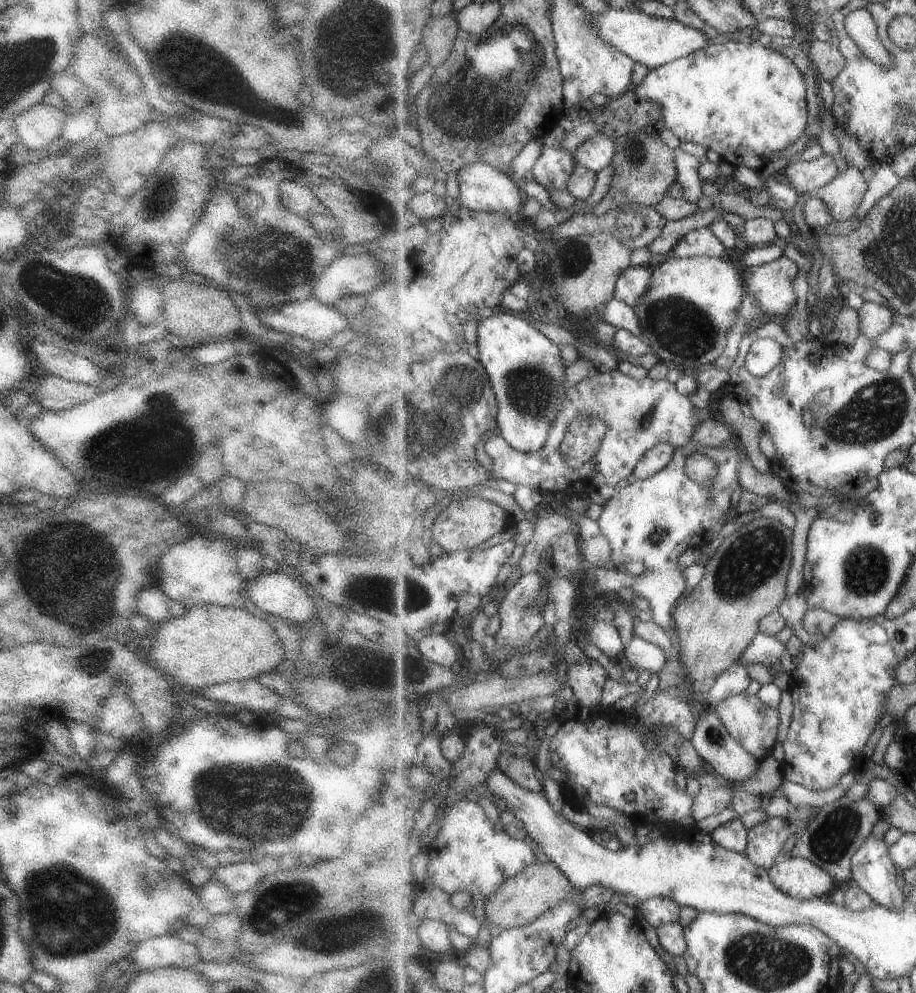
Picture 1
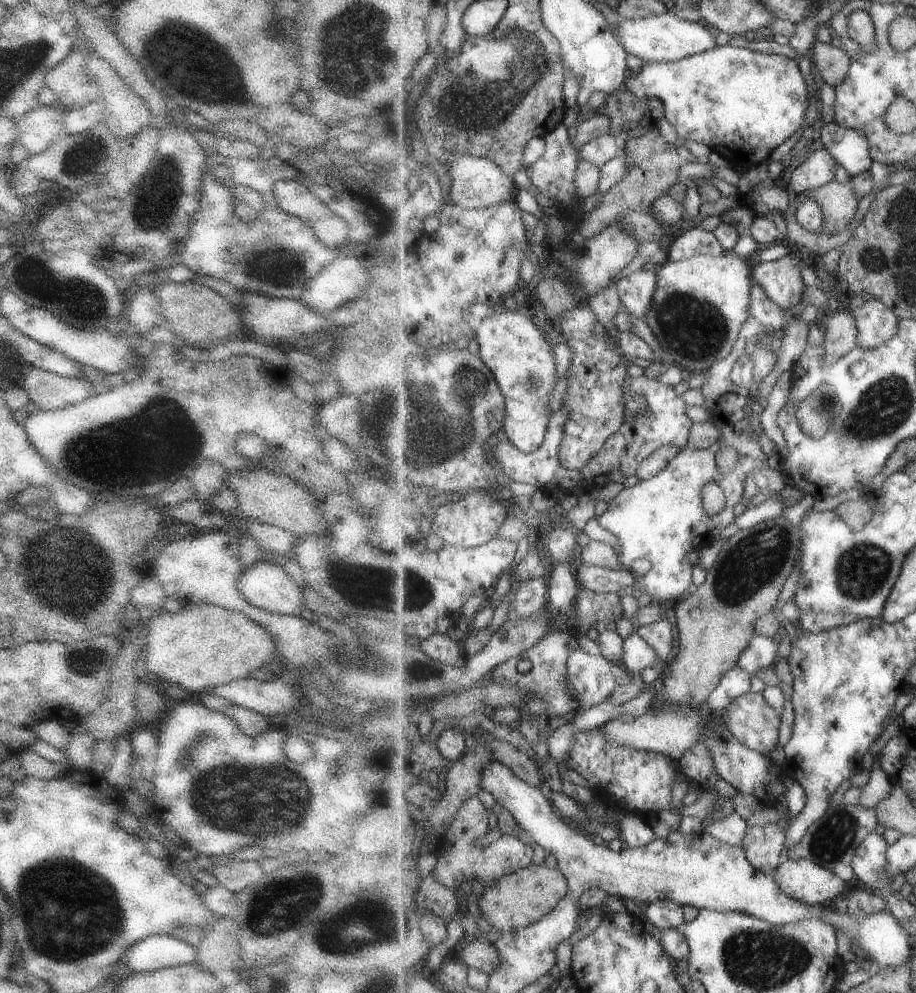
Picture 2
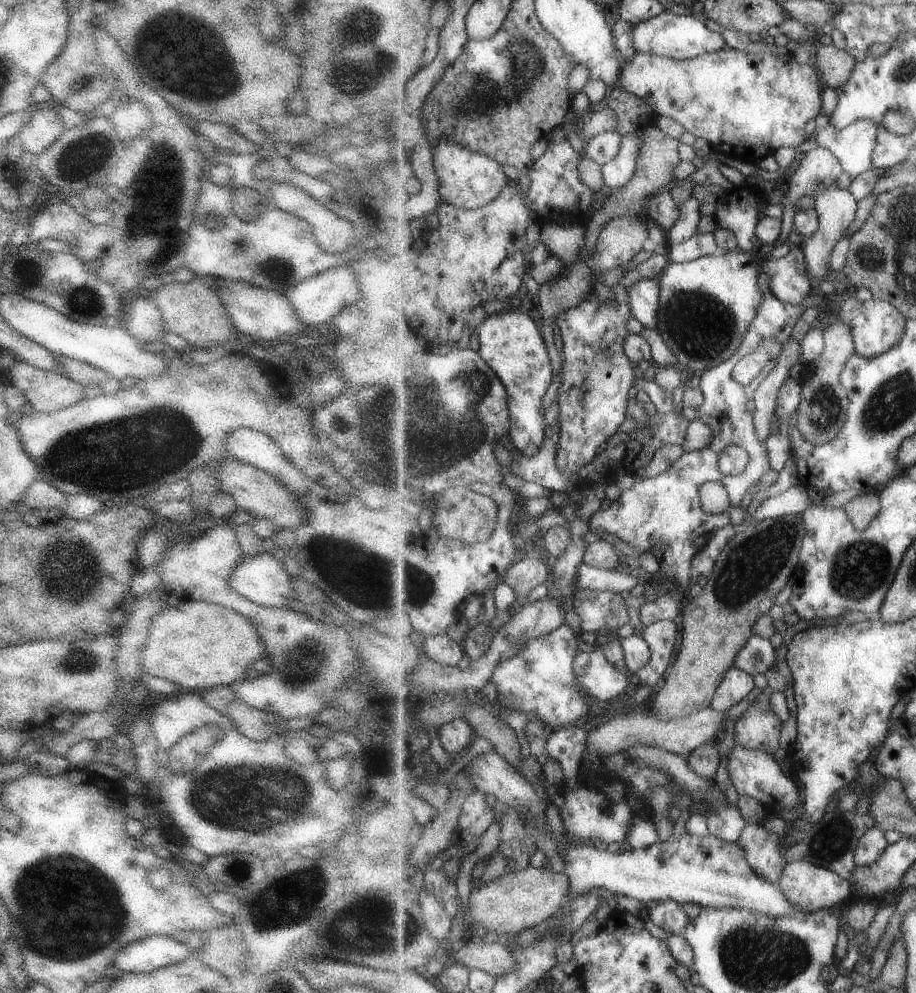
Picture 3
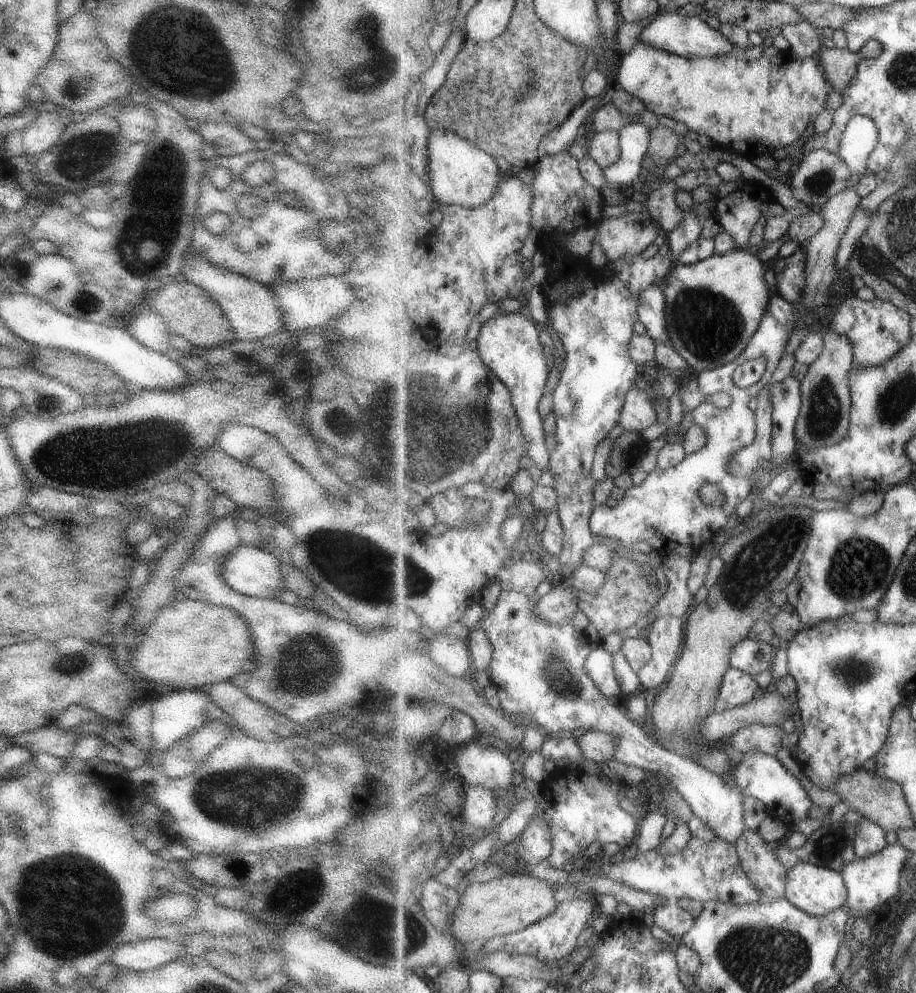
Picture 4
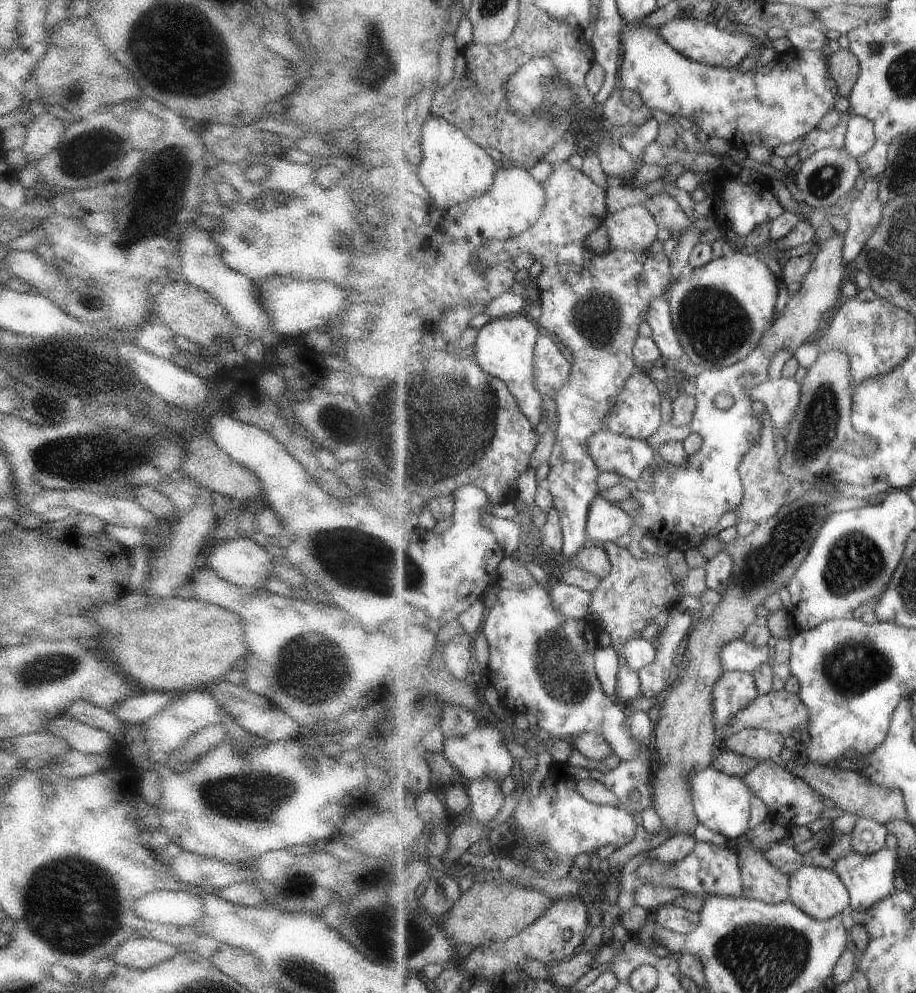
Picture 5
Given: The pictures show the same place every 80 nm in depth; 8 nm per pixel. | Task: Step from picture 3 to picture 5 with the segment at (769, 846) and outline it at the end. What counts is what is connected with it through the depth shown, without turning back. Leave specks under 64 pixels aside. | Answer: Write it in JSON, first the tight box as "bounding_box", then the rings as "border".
{"bounding_box":[733,840,790,903],"border":[[[742,840],[733,846],[740,858],[745,897],[766,903],[790,900],[790,876],[773,866],[764,850]]]}

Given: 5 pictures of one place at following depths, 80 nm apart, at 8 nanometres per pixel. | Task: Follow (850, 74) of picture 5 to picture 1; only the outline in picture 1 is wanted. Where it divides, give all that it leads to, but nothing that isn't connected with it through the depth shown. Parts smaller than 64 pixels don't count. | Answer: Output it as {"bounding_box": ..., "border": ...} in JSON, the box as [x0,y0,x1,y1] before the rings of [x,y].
{"bounding_box":[806,39,847,84],"border":[[[810,39],[806,49],[812,60],[812,68],[817,70],[830,84],[847,64],[845,55],[839,50],[839,47],[833,46],[829,41]]]}

